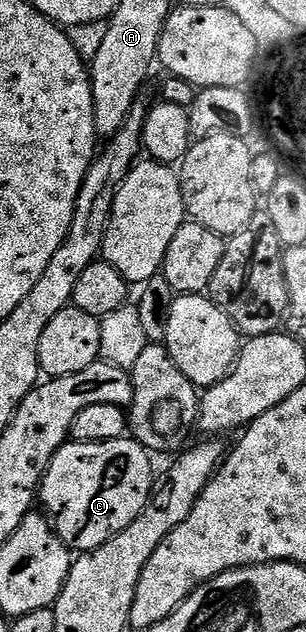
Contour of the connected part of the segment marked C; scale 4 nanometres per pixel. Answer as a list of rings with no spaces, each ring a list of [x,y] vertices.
[[[133,436],[104,443],[67,440],[42,476],[40,505],[58,538],[79,554],[108,543],[142,514],[154,492],[156,472],[151,454]]]

